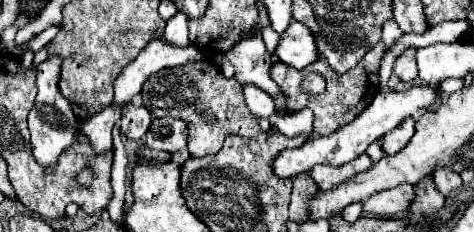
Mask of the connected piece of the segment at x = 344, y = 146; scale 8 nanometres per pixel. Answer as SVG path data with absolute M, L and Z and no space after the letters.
M380 86L378 92L376 92L376 96L374 96L374 100L352 122L348 122L346 126L338 128L330 136L316 136L316 138L310 138L300 148L292 148L292 150L280 152L272 160L272 172L278 178L296 178L298 174L310 172L310 168L316 166L316 164L332 164L332 166L346 164L348 160L354 160L358 154L366 152L366 148L374 140L378 140L386 132L394 130L404 118L416 114L418 108L428 108L428 106L432 106L436 102L438 102L438 92L432 86L412 86L412 88L400 90L400 92L398 90L390 90L388 86L386 88Z

